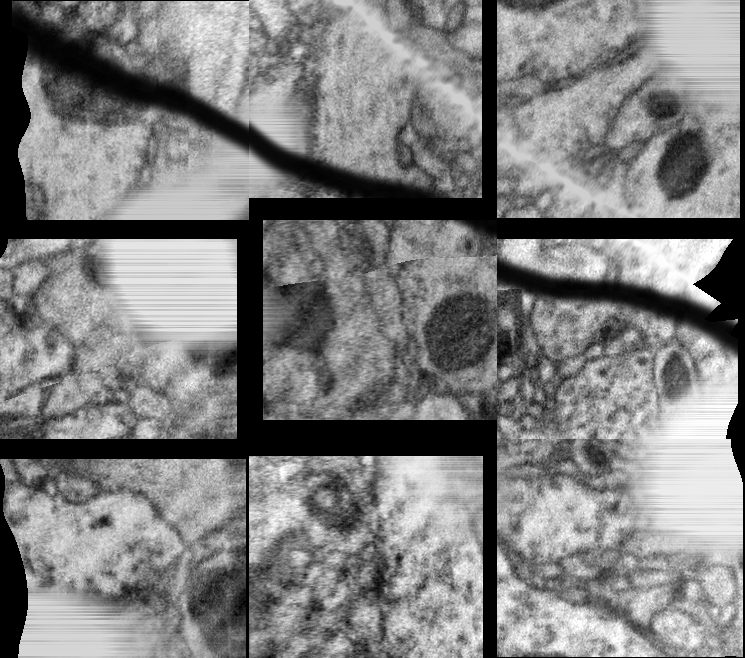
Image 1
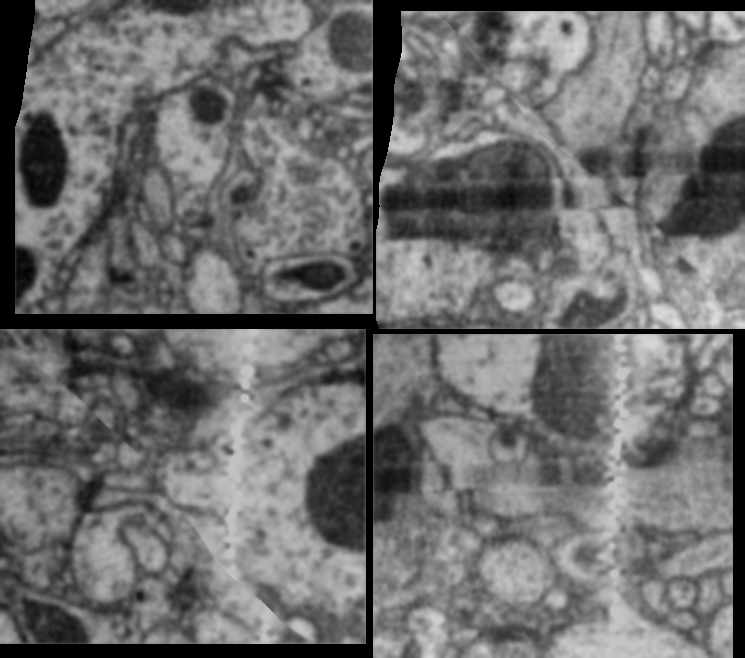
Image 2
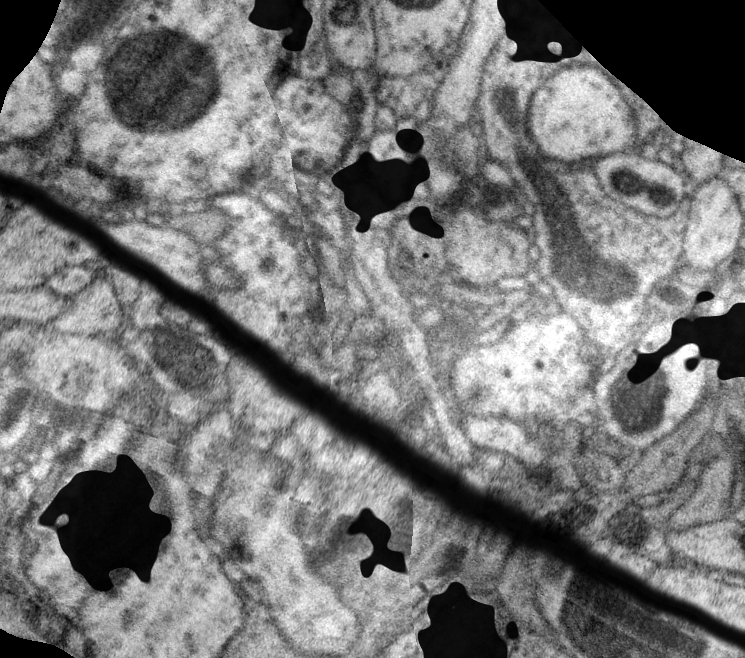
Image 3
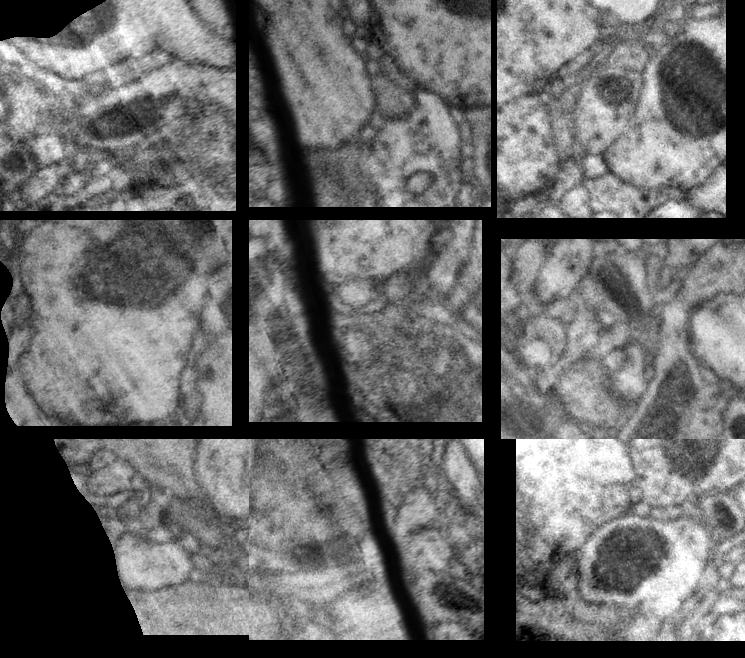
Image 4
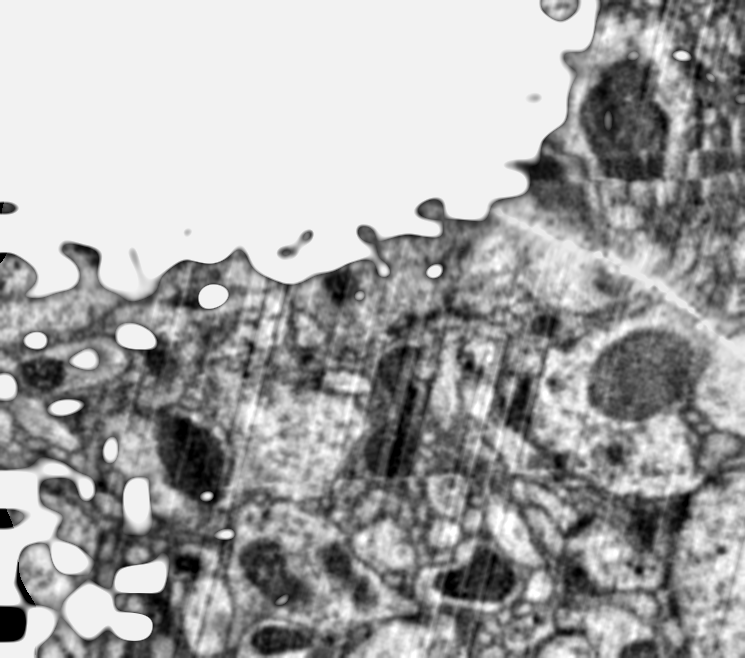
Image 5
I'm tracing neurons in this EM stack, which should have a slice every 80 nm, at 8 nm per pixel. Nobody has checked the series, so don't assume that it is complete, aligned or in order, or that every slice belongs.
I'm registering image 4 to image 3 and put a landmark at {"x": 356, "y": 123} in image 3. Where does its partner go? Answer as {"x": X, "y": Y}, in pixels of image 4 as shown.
{"x": 551, "y": 181}

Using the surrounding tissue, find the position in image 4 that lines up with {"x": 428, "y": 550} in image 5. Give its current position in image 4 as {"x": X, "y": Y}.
{"x": 607, "y": 347}

